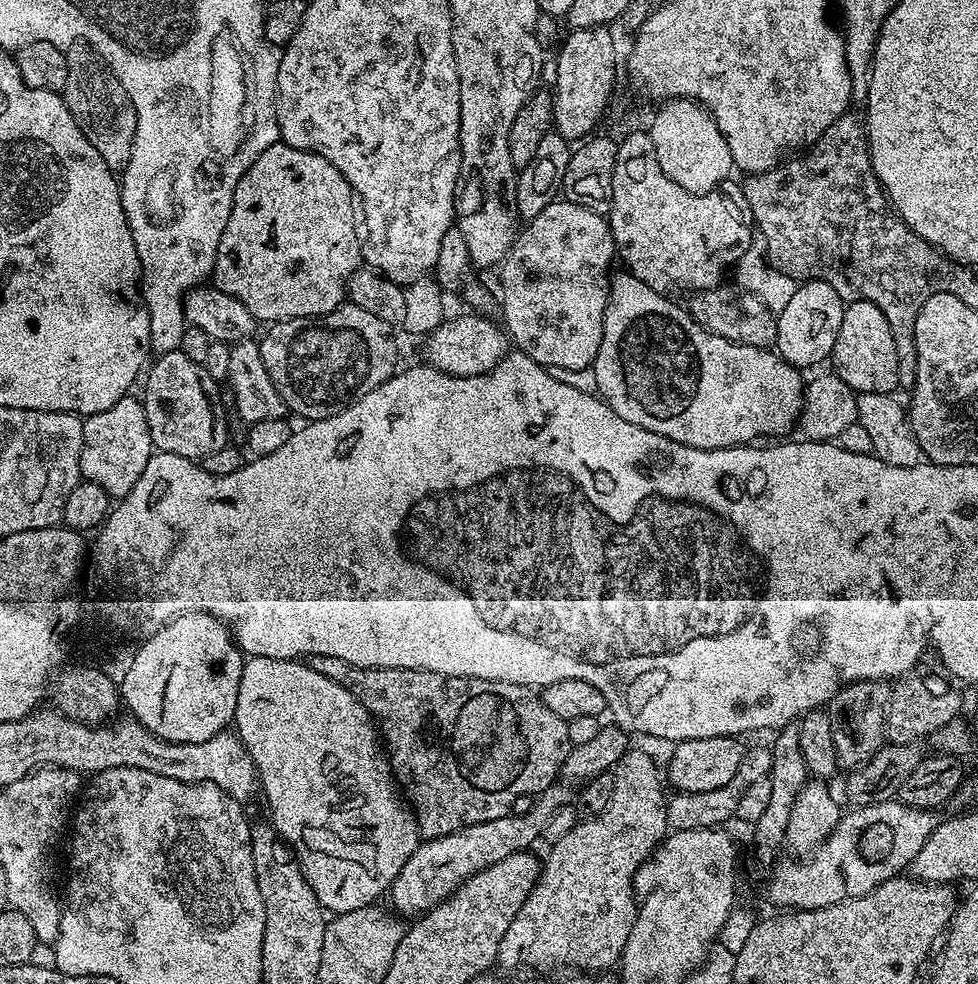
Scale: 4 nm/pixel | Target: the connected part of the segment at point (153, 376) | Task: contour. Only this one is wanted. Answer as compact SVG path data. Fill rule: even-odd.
M184 350L157 355L143 377L143 384L146 426L150 426L155 451L200 462L206 454L229 447L228 416L220 397L221 385L210 378L199 359L191 360Z

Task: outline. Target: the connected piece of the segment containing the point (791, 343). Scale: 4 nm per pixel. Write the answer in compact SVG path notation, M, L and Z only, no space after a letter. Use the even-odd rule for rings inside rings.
M821 280L803 281L794 290L794 296L776 316L775 351L787 364L794 368L807 370L831 357L838 329L842 326L845 301L830 286Z

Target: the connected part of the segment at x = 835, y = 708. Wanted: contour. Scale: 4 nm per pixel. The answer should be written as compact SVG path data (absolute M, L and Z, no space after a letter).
M859 680L857 684L847 684L832 697L826 711L832 723L838 769L851 770L862 766L884 747L892 689L893 685L886 680Z

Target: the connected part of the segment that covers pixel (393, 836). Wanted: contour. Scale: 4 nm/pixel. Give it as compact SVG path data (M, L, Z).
M250 656L244 662L242 682L238 682L238 706L236 707L234 732L252 756L252 764L256 767L259 787L262 792L264 788L264 796L268 799L268 812L272 815L270 817L272 827L296 855L296 861L300 863L304 877L310 882L321 906L329 913L337 914L375 905L378 901L376 899L383 892L385 895L391 889L394 878L398 878L402 866L406 866L406 858L410 858L410 854L414 854L416 845L421 843L422 837L411 807L406 803L405 797L396 783L396 778L392 774L392 765L388 762L386 749L381 741L376 722L366 710L366 706L362 706L362 702L358 702L358 698L354 694L350 694L348 688L326 678L326 674L318 674L318 670L311 668L307 662Z

